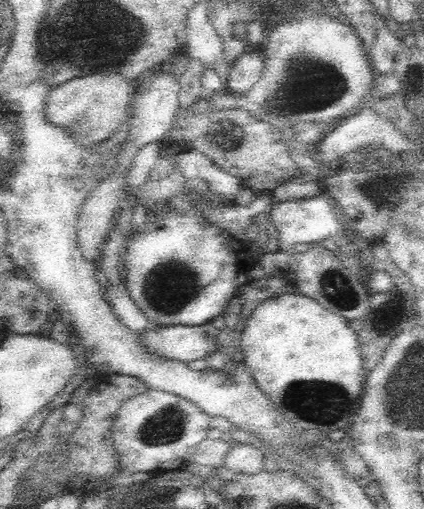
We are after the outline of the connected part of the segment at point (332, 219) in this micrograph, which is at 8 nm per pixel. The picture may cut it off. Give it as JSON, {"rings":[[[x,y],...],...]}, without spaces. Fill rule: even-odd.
{"rings":[[[324,193],[317,197],[271,202],[269,211],[269,221],[273,225],[273,230],[279,232],[279,249],[286,252],[289,252],[291,245],[295,243],[315,243],[315,241],[324,241],[329,235],[334,238],[343,235],[343,218],[332,199]]]}

